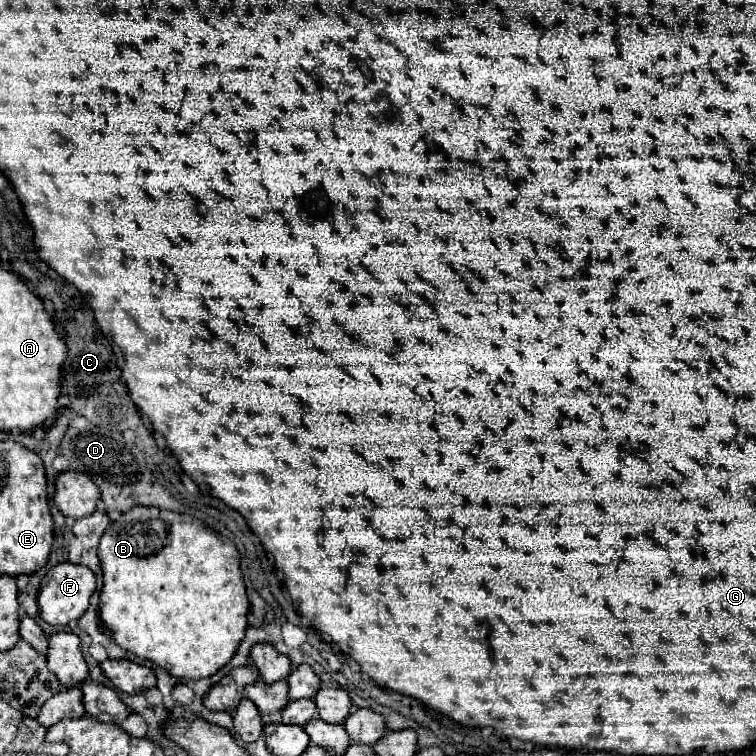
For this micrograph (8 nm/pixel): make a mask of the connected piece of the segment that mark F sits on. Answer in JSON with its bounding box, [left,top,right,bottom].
[38,562,96,626]

